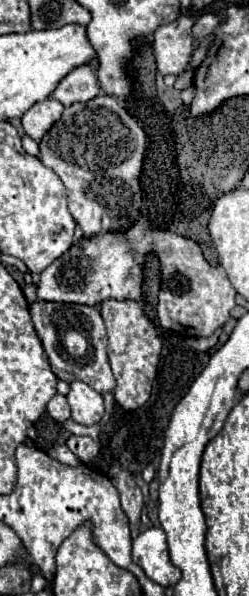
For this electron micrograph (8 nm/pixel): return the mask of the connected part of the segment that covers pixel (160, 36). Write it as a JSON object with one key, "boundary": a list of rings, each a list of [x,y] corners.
{"boundary":[[[181,16],[171,24],[159,26],[155,30],[153,54],[157,62],[157,70],[161,74],[183,74],[189,58],[193,54],[193,34],[191,34],[193,18]]]}

